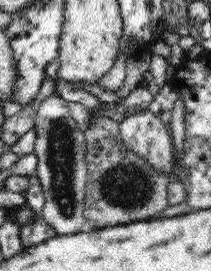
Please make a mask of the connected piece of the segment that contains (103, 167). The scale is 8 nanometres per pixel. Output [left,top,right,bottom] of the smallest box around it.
[84,117,173,228]

